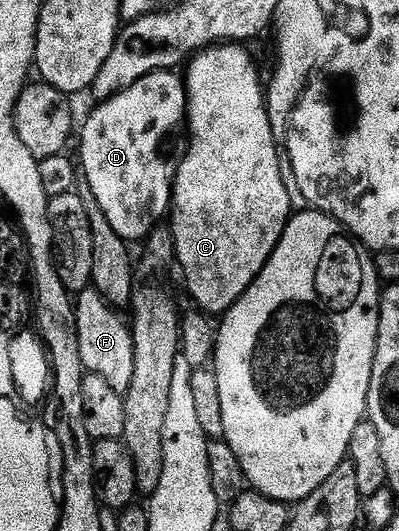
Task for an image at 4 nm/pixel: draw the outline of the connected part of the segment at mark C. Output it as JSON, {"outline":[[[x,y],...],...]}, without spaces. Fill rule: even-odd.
{"outline":[[[233,43],[208,47],[193,56],[184,71],[190,148],[172,175],[168,226],[174,235],[176,263],[180,271],[182,267],[186,287],[198,302],[197,310],[210,317],[225,315],[256,281],[292,218],[277,157],[280,143],[272,133],[266,112],[264,79],[258,76],[258,67],[246,50]]]}

